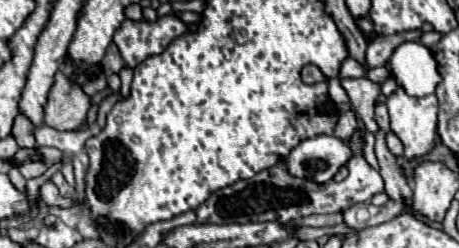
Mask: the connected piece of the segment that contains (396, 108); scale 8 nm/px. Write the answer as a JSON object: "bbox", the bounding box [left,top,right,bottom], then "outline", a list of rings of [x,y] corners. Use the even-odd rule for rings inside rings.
{"bbox":[387,88,437,160],"outline":[[[397,88],[387,98],[391,130],[403,144],[403,158],[413,160],[425,156],[433,148],[437,130],[437,98],[435,94],[413,98]]]}

